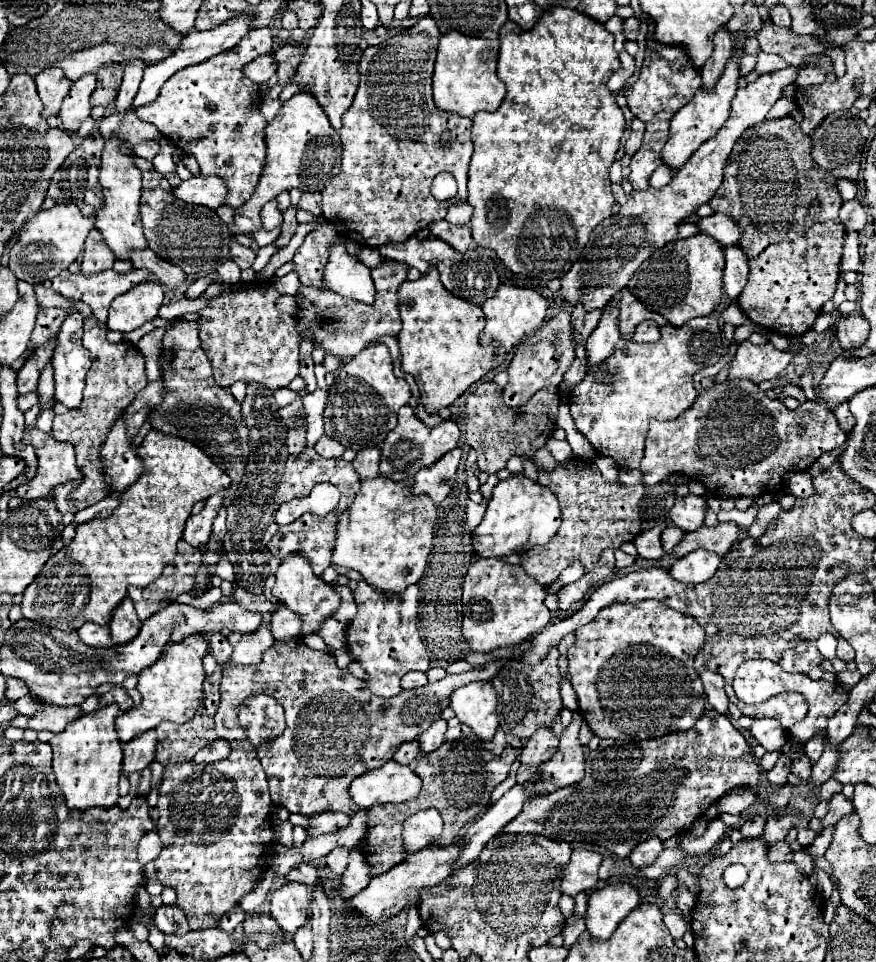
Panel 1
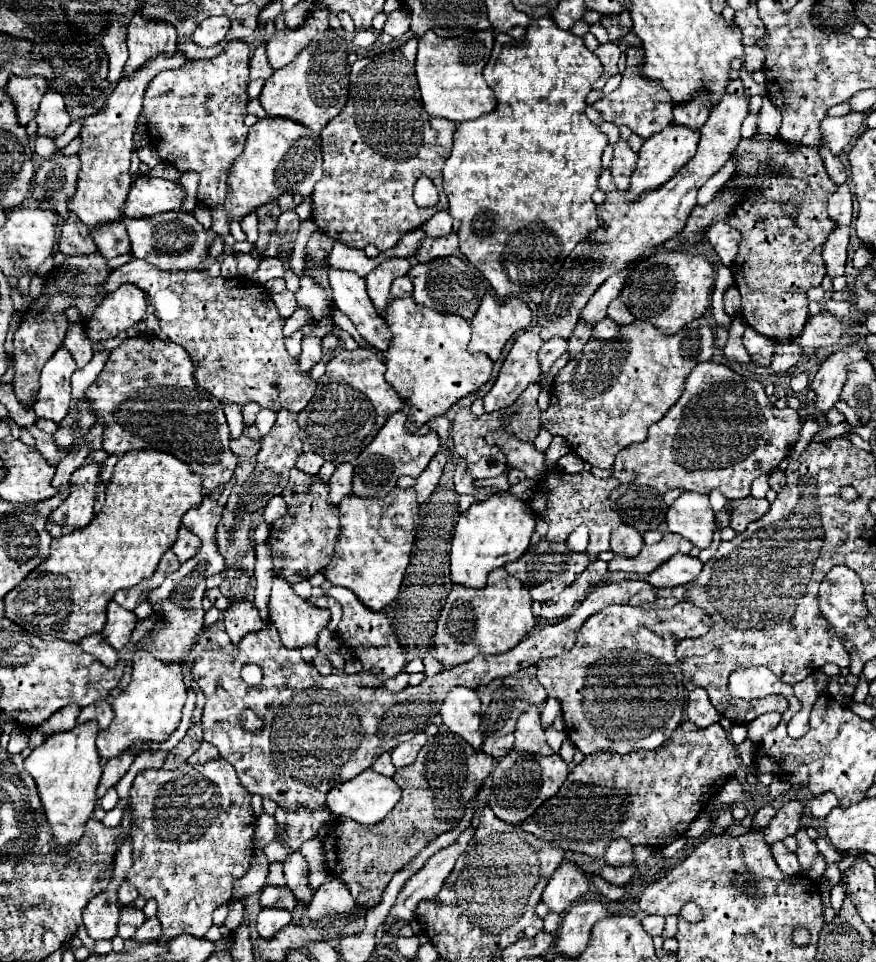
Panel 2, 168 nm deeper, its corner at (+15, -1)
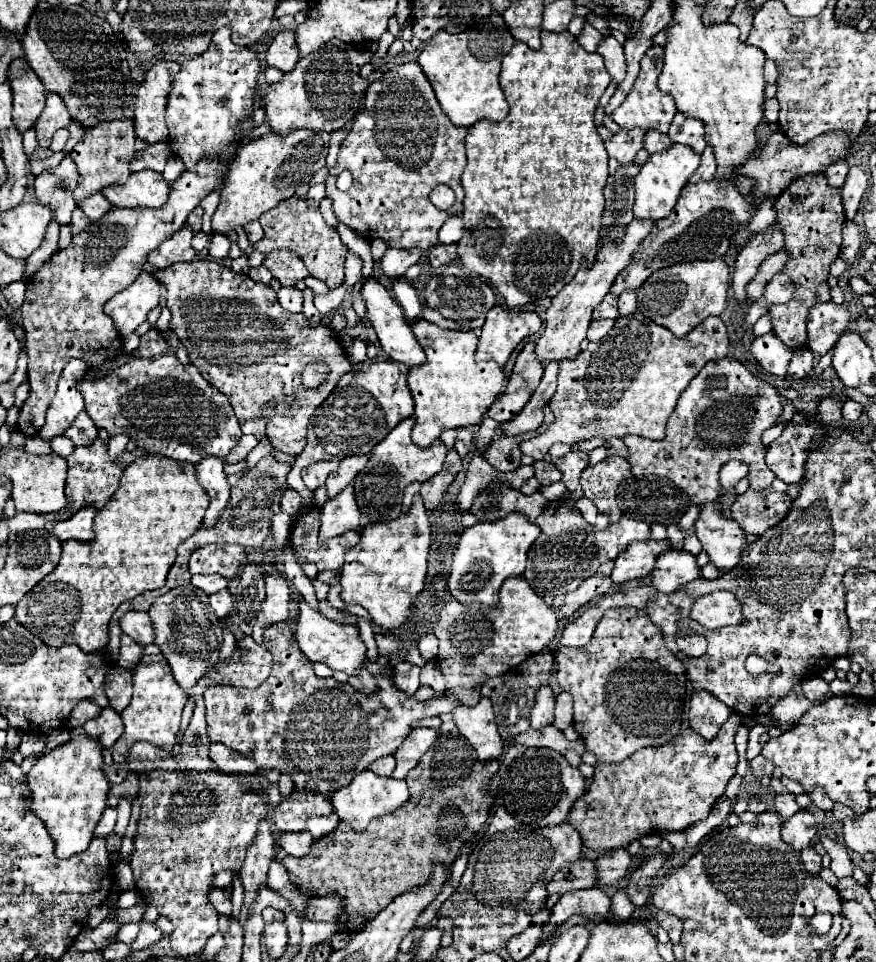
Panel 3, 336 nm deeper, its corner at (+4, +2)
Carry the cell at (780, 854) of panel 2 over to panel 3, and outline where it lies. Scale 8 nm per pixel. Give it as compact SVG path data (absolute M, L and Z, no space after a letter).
M812 847L800 851L800 857L802 857L802 863L804 863L806 871L810 871L810 873L820 873L822 871L822 857Z

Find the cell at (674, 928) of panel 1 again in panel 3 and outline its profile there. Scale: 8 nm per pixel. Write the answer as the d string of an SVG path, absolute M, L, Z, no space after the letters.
M658 911L656 913L656 921L668 931L670 941L676 945L680 941L680 935L682 935L682 921L676 915L666 913L666 911Z

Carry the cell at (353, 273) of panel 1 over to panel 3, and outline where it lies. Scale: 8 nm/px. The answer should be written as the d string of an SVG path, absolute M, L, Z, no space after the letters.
M368 279L362 287L362 297L366 301L366 313L368 313L368 319L372 323L372 327L376 329L376 335L380 339L380 345L384 349L384 353L394 359L394 361L400 361L404 363L406 367L418 367L418 365L424 365L426 359L424 359L424 351L420 347L420 343L416 341L410 325L406 323L406 319L402 317L402 307L398 305L398 301L394 301L388 293L388 289L384 285L380 285L376 279Z

